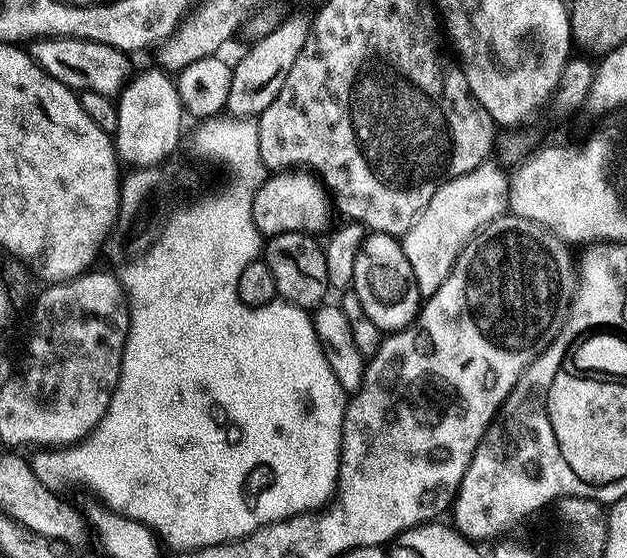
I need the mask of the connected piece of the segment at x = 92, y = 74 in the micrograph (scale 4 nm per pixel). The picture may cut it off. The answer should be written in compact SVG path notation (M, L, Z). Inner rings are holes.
M42 39L34 41L29 51L33 59L57 82L72 90L90 90L109 97L122 93L132 79L131 59L114 43L101 44L98 40Z

